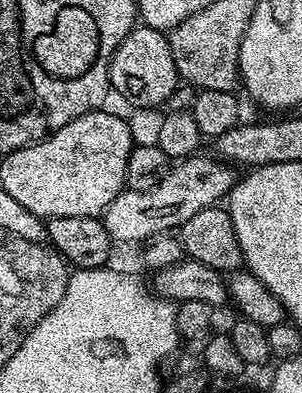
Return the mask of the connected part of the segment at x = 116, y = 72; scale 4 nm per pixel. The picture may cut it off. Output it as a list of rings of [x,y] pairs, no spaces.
[[[145,24],[135,25],[127,38],[116,48],[110,61],[110,85],[113,93],[127,98],[134,106],[162,106],[180,86],[176,64],[172,60],[170,39],[163,31]]]

